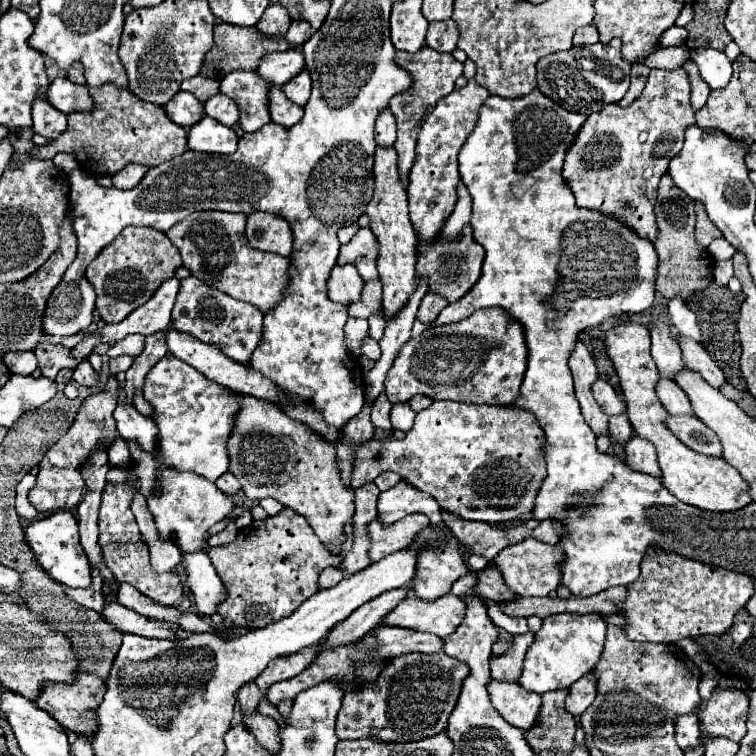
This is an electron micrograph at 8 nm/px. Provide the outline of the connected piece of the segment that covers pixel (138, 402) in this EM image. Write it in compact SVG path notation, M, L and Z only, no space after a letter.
M136 389L134 407L136 407L136 409L138 409L138 412L142 413L144 416L150 416L153 413L152 406L144 399L142 389Z

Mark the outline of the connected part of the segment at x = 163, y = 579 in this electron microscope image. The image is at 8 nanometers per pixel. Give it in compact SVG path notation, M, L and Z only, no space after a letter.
M106 485L102 493L102 505L100 505L100 545L104 549L104 561L106 567L114 573L116 581L130 583L136 587L140 593L150 597L152 601L172 607L176 605L182 595L184 595L184 585L178 573L168 571L168 573L156 573L150 567L150 557L148 557L148 545L144 545L144 539L140 537L140 529L136 525L136 519L130 511L132 503L132 489L128 485Z

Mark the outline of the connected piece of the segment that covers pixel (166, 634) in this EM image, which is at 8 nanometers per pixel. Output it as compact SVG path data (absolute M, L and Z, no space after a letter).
M108 603L104 607L102 615L112 627L116 627L120 631L128 631L128 633L152 637L152 639L176 639L178 625L166 625L166 623L150 621L150 619L136 615L134 611L122 607L120 603Z

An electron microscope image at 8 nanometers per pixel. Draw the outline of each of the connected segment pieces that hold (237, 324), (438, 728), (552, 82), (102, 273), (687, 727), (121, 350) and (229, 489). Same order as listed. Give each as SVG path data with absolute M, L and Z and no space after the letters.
M196 277L182 279L180 293L172 309L172 325L178 331L192 335L202 343L218 347L226 357L242 365L250 361L254 349L260 343L262 319L264 319L264 313L260 313L260 309L256 309L254 305L248 305L226 293L220 293L218 289L204 285L204 281Z
M406 653L404 657L392 659L380 673L378 681L374 685L364 685L358 687L356 691L350 691L344 695L342 709L336 719L336 735L338 739L360 739L360 737L376 737L380 741L416 741L416 739L426 739L432 735L438 735L446 731L448 717L458 701L460 695L460 685L468 677L470 669L466 663L448 657L446 653Z
M612 39L606 45L594 43L572 47L568 51L558 51L554 55L542 57L536 69L540 93L568 111L584 115L600 111L604 105L618 103L630 85L630 63L622 59L620 39Z
M126 227L112 245L106 245L100 255L86 267L86 279L96 291L96 309L104 323L120 323L134 309L144 305L154 291L168 279L174 271L182 267L180 253L174 243L152 227Z
M686 713L676 717L676 743L682 751L696 747L700 743L700 727L698 727L698 717L694 713Z
M130 334L124 341L116 341L116 345L110 345L108 357L120 357L120 355L130 355L138 357L145 347L145 336L140 334Z
M224 473L222 477L218 477L216 485L226 495L236 495L240 491L240 483L238 483L238 479L232 473Z

